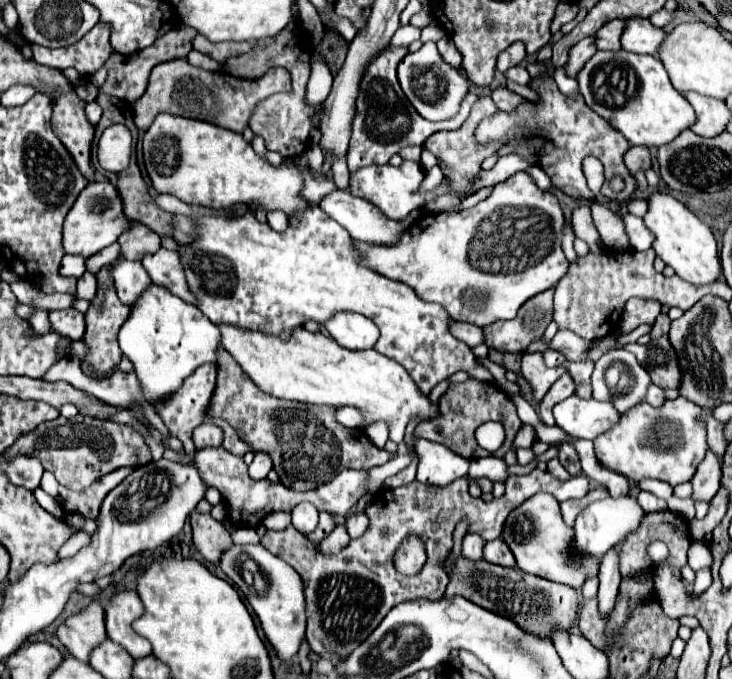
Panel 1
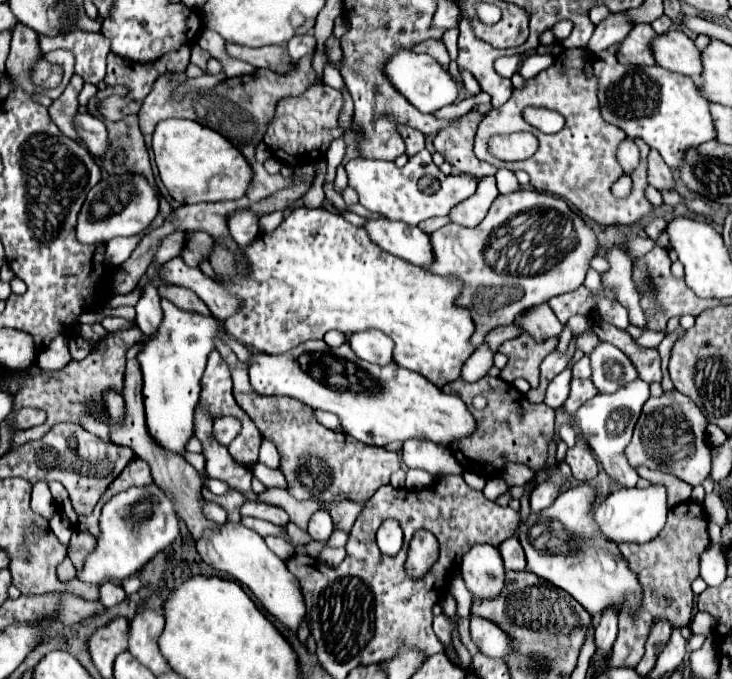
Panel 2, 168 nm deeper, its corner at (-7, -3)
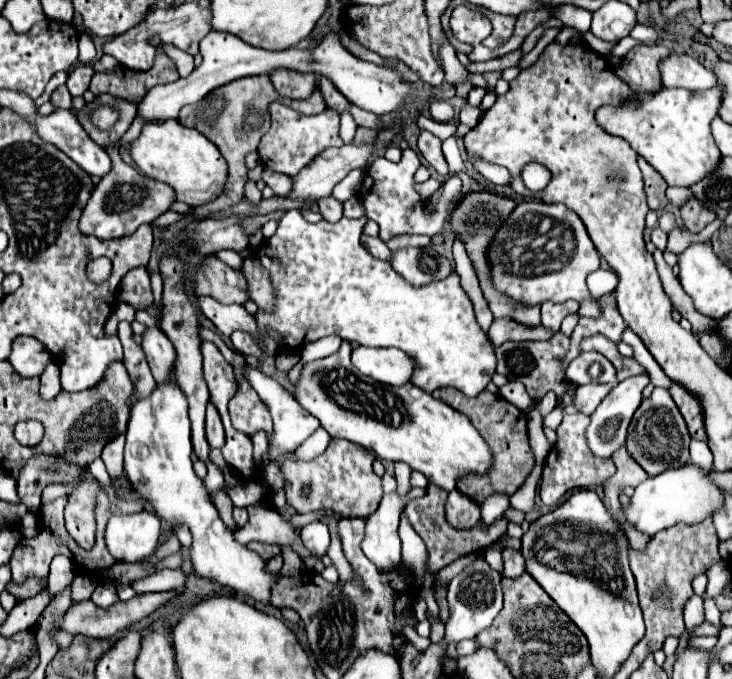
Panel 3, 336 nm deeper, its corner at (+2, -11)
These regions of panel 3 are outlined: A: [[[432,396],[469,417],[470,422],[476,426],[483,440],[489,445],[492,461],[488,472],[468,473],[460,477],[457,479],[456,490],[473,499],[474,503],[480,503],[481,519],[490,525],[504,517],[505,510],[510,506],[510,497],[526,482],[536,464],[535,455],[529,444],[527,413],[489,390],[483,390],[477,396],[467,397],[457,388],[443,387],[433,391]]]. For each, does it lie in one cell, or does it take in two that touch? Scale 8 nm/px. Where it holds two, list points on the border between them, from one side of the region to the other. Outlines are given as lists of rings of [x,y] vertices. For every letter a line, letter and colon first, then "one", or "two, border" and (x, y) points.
A: two, border (509, 497), (505, 493), (491, 494), (480, 503)

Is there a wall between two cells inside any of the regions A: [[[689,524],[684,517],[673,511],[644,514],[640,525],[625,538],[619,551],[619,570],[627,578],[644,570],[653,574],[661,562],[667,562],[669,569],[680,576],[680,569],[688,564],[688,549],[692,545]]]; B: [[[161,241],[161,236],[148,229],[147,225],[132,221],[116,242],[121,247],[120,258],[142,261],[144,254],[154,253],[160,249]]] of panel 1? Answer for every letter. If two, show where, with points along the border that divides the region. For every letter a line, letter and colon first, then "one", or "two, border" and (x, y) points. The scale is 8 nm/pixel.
A: two, border (665, 560), (668, 555), (666, 545), (658, 539), (652, 541), (645, 550), (657, 565)
B: one

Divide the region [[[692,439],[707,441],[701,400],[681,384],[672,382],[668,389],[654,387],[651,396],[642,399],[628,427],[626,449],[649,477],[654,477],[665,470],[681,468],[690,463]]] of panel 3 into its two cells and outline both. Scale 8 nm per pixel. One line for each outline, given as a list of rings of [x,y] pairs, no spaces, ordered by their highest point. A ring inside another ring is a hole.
[[[677,382],[670,384],[668,392],[670,392],[675,405],[687,423],[691,439],[707,441],[704,409],[698,396],[693,395],[693,392],[682,387],[681,384],[677,384]]]
[[[654,387],[649,398],[643,398],[628,427],[627,453],[643,468],[649,477],[665,470],[681,468],[690,463],[691,435],[679,408],[668,389]]]

